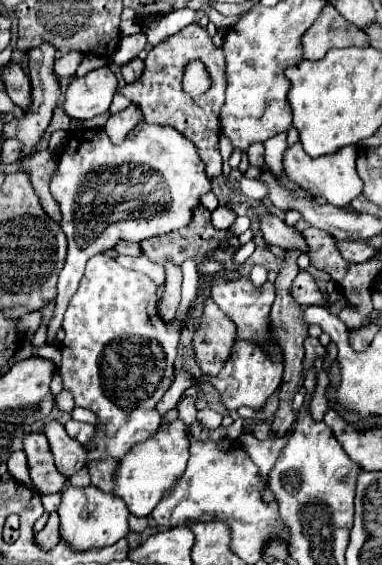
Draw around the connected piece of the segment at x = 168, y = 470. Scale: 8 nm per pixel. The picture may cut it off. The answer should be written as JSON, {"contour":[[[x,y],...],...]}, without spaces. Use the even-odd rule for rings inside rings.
{"contour":[[[182,421],[162,425],[160,433],[132,449],[124,461],[118,463],[116,497],[120,497],[128,511],[136,517],[148,517],[152,509],[174,489],[188,463],[188,435]]]}

